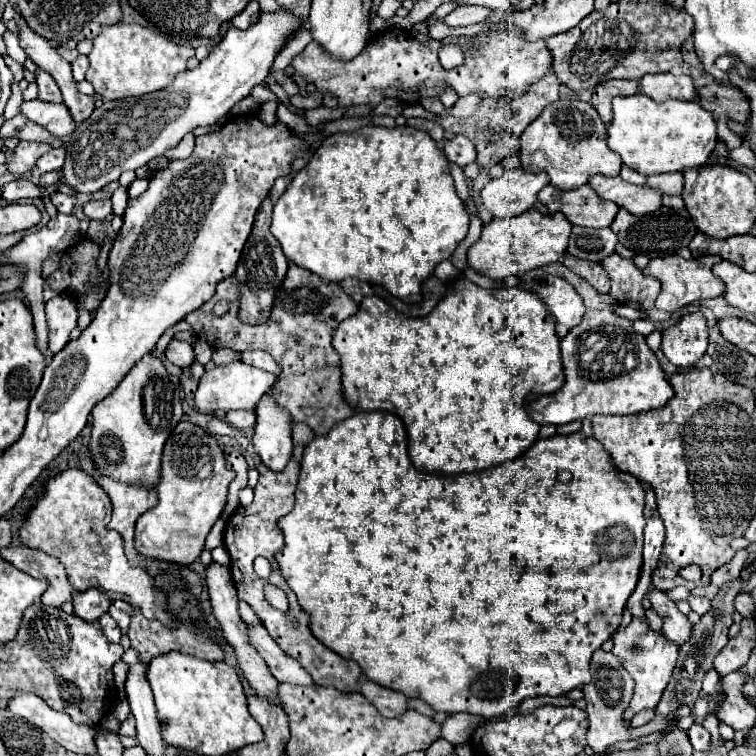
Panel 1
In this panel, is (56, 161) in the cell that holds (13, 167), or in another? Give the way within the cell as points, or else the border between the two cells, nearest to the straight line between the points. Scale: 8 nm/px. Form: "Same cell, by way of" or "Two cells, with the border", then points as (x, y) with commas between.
Two cells, with the border (36, 166), (38, 159), (42, 155), (44, 155), (44, 153), (47, 153), (48, 151), (50, 151), (50, 149), (53, 148)

